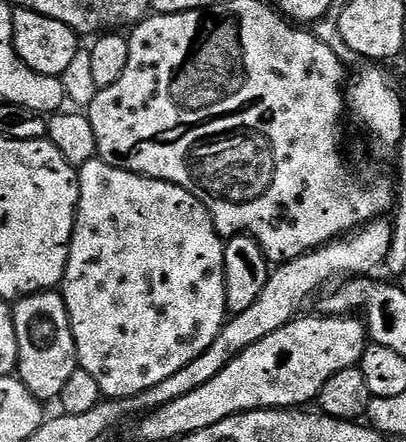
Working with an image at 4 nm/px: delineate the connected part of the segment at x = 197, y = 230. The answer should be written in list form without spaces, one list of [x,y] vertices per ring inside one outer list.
[[[94,157],[79,167],[80,195],[76,209],[76,223],[72,229],[72,242],[68,245],[68,263],[62,283],[62,293],[66,312],[70,316],[70,328],[76,345],[76,360],[79,369],[90,372],[98,383],[101,395],[105,399],[133,398],[138,392],[146,392],[146,388],[154,388],[154,384],[162,384],[162,380],[174,376],[174,372],[186,368],[190,360],[198,360],[210,344],[214,344],[214,336],[224,326],[230,311],[226,304],[226,276],[224,275],[225,239],[214,228],[214,220],[210,212],[190,191],[157,178],[146,178],[143,174],[135,174],[122,168],[114,168],[106,164],[100,157]]]

